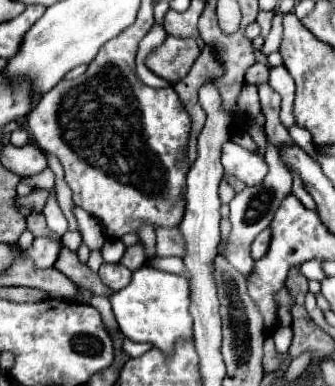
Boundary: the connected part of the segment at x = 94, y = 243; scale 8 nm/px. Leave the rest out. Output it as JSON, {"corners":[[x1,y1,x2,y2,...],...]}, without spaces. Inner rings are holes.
{"corners":[[74,208,74,216,76,216,76,220,78,220,83,243,86,244,90,250,101,249,106,237,104,232,102,232,100,222,98,222,94,216,90,216,88,212,84,212,82,208]]}

